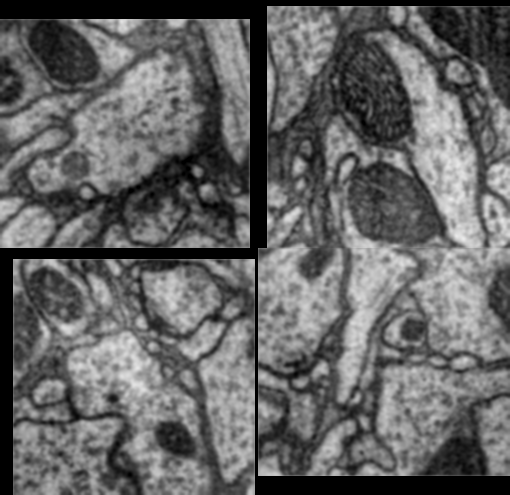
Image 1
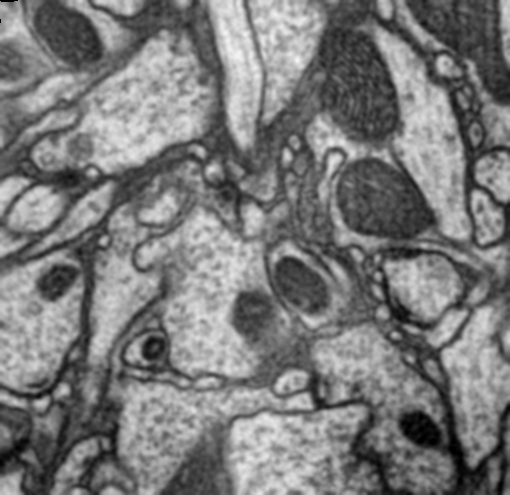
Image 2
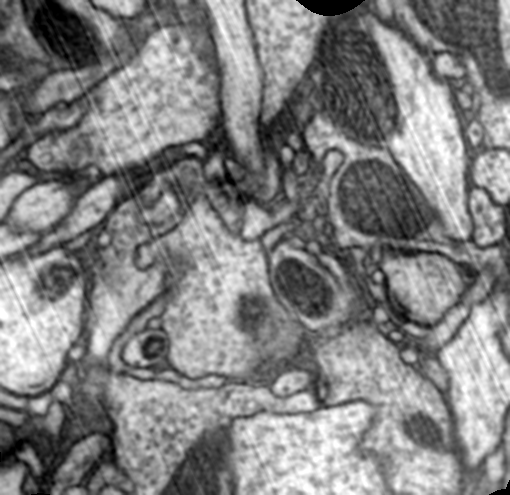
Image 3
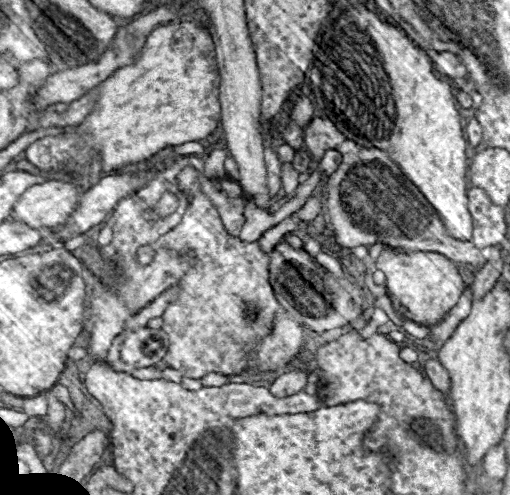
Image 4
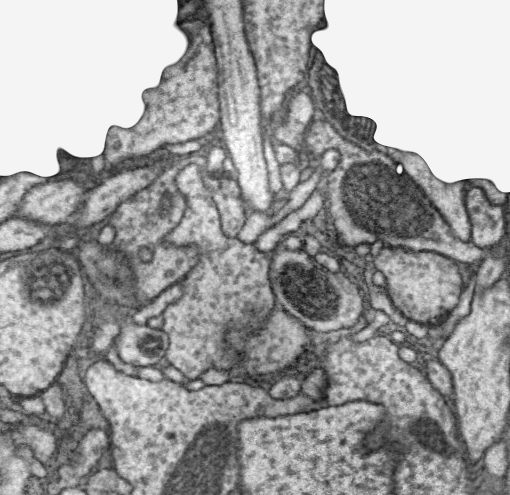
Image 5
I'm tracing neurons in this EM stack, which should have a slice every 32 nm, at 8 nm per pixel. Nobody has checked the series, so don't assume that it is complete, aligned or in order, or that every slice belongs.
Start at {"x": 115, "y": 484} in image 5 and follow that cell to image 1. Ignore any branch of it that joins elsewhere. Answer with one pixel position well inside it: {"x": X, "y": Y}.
{"x": 364, "y": 448}

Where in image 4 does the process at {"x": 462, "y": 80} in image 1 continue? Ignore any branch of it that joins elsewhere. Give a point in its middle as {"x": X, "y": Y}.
{"x": 449, "y": 65}

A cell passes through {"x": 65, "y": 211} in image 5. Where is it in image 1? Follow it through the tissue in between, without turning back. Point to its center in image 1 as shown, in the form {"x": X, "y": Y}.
{"x": 31, "y": 230}

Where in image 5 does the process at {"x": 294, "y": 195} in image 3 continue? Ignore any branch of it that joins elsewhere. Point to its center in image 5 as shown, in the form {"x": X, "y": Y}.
{"x": 291, "y": 176}

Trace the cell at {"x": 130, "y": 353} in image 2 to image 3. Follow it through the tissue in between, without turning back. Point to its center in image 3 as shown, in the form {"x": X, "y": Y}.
{"x": 148, "y": 348}

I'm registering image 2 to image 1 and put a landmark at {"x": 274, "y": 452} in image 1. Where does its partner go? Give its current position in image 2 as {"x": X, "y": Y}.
{"x": 16, "y": 472}

